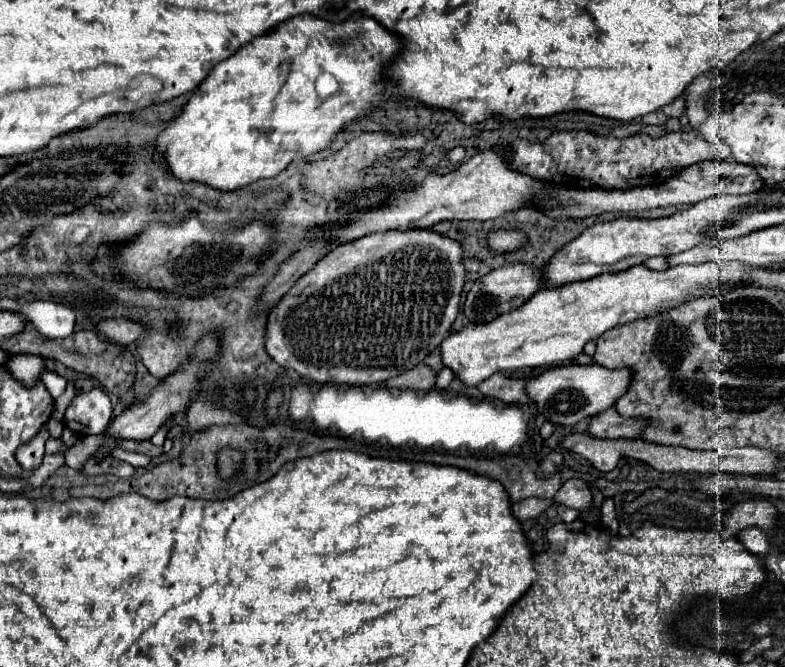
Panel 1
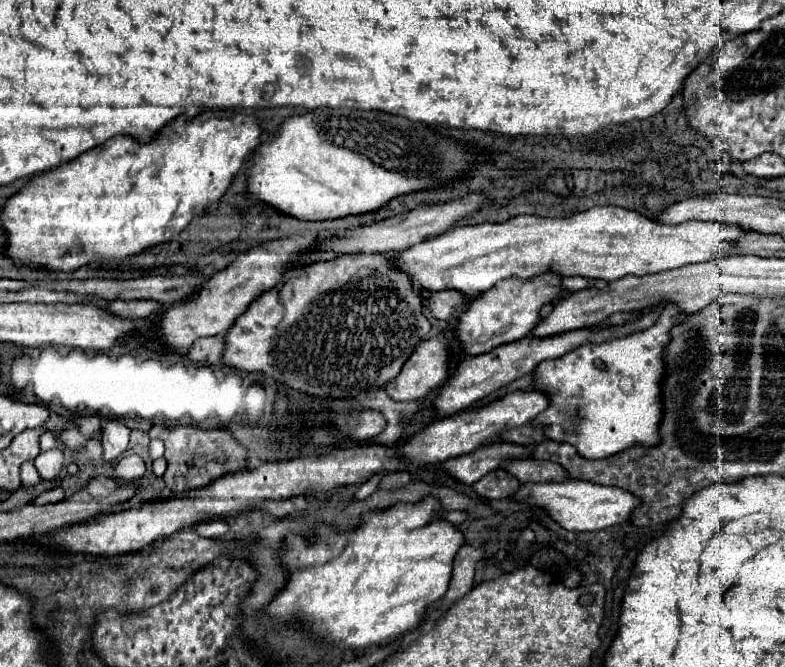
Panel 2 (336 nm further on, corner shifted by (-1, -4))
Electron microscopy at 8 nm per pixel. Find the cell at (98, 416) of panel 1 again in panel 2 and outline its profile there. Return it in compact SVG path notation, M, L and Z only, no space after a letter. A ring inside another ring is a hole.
M102 419L102 451L104 451L104 461L116 461L122 457L122 453L128 449L128 439L130 439L130 429L124 423L116 423L110 419Z

